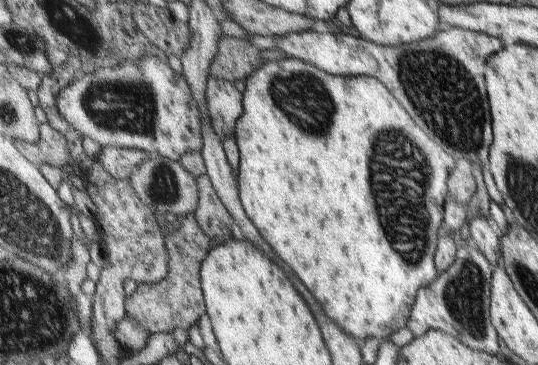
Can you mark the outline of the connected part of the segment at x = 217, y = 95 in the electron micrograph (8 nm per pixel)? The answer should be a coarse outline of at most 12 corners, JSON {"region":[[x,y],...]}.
{"region":[[209,77],[207,100],[220,137],[235,135],[244,95]]}

